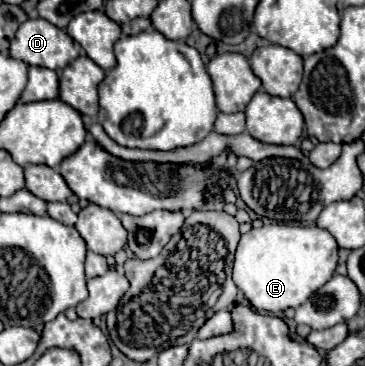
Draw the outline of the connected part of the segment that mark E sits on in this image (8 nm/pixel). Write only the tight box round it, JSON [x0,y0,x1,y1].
[234,224,338,314]

